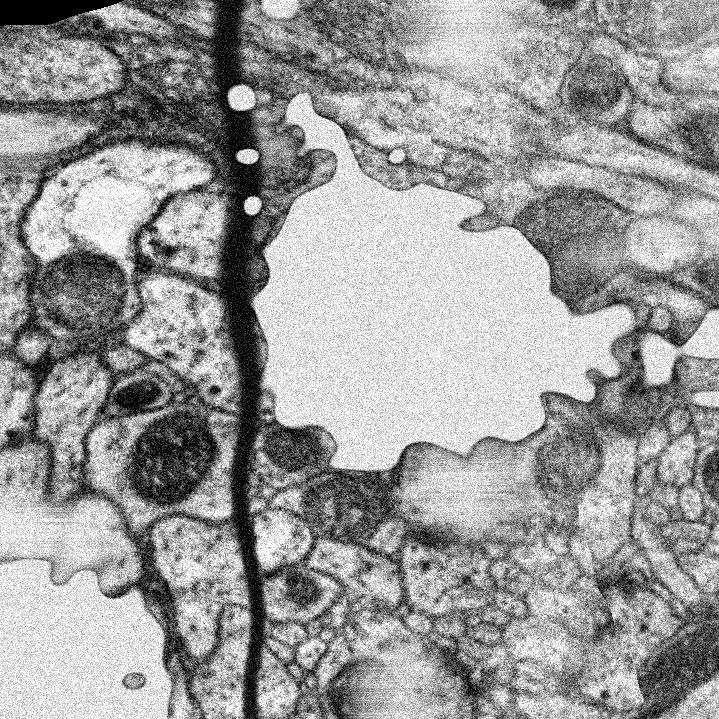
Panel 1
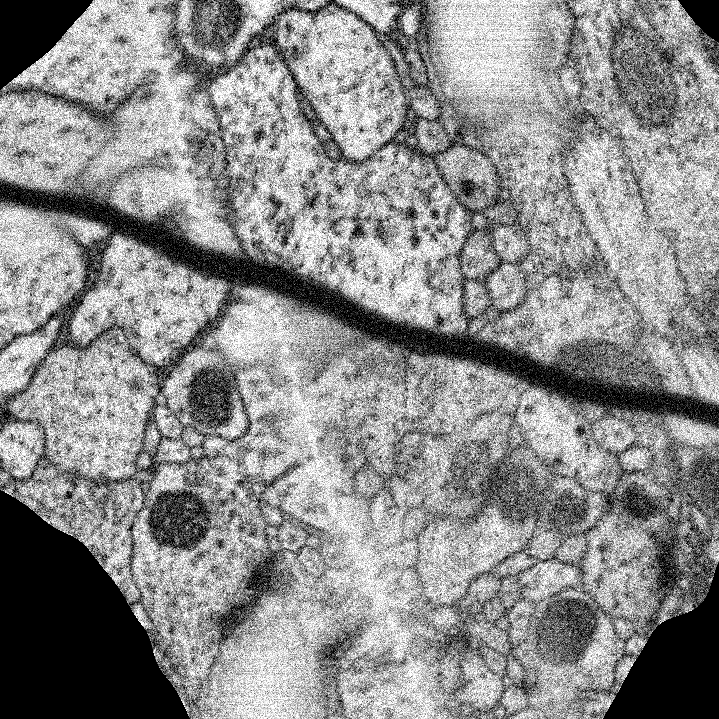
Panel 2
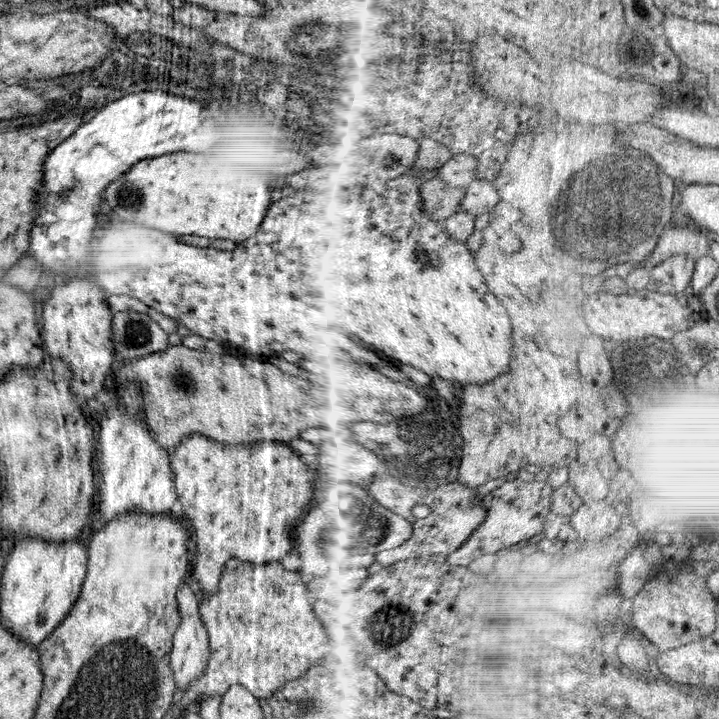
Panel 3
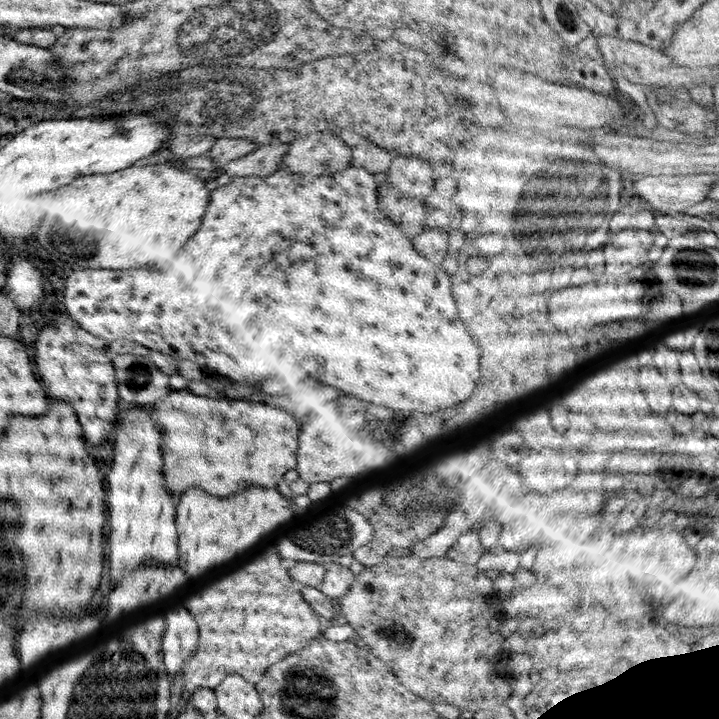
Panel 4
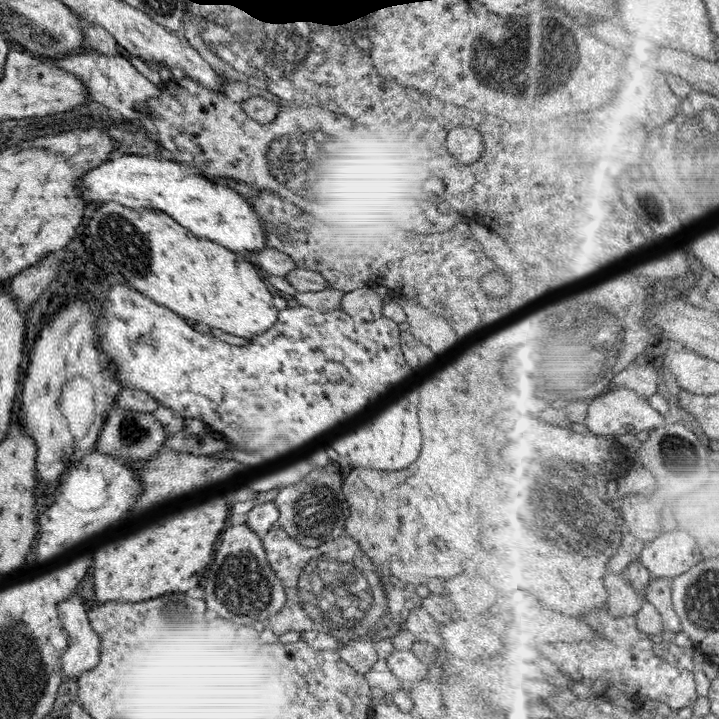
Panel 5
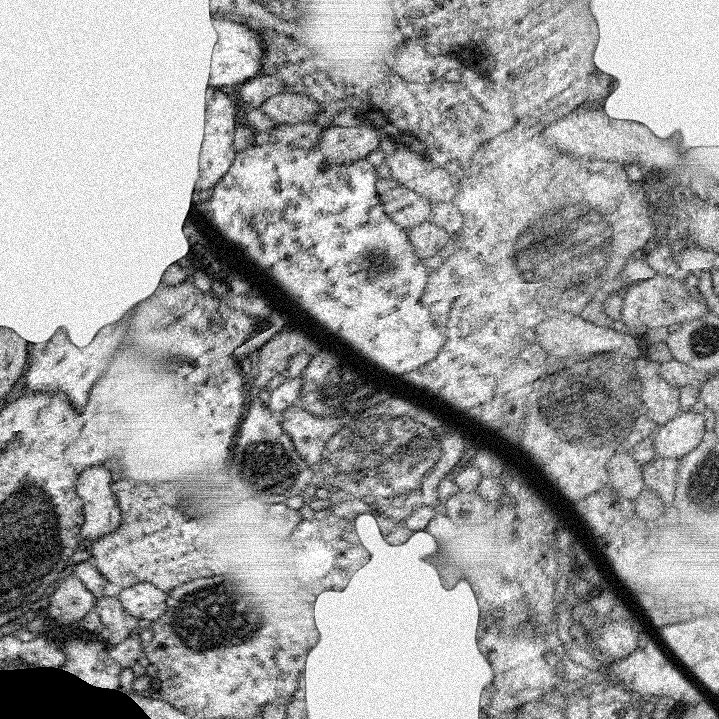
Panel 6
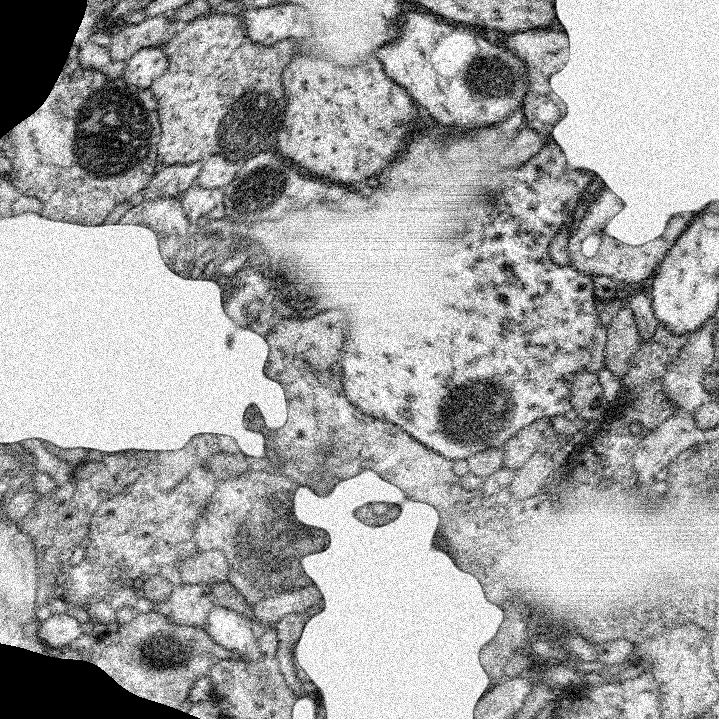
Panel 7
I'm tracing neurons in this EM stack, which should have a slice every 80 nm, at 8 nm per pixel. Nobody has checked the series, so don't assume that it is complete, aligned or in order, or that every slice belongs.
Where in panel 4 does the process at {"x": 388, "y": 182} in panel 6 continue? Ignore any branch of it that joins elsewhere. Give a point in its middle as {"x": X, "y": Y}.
{"x": 407, "y": 214}

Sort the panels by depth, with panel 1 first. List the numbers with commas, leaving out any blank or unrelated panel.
1, 2, 3, 4, 5, 6, 7

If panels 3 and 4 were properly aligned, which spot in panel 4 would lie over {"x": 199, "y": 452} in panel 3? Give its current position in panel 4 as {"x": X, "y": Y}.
{"x": 197, "y": 514}

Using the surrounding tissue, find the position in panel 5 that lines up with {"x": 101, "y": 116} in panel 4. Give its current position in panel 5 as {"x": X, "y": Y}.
{"x": 195, "y": 178}

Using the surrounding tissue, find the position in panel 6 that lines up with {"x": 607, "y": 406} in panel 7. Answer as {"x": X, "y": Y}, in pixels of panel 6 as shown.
{"x": 369, "y": 117}

